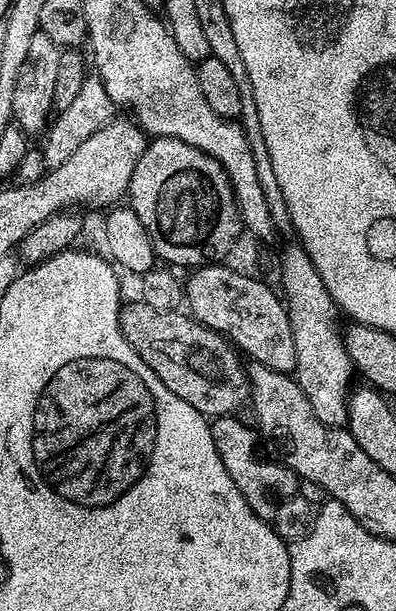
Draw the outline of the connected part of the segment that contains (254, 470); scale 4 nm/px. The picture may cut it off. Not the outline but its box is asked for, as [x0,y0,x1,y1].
[210,415,297,523]

